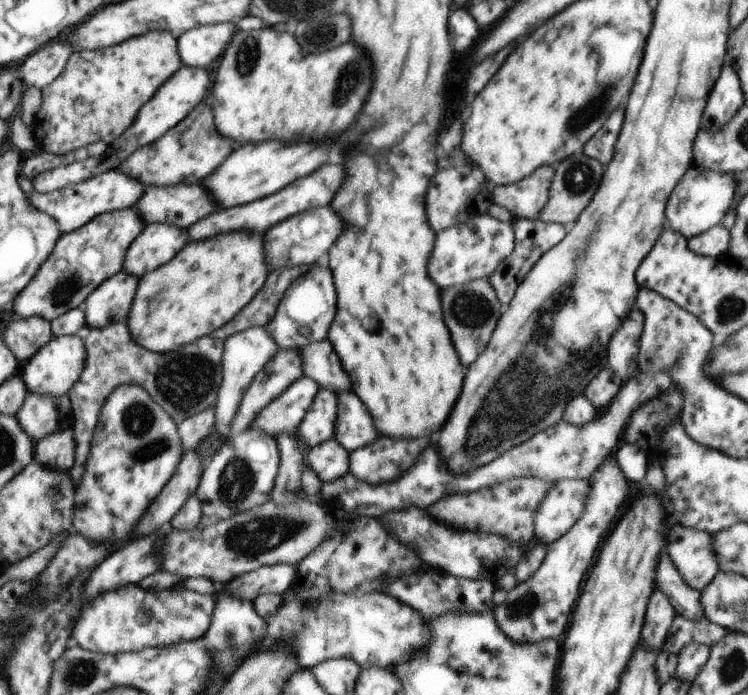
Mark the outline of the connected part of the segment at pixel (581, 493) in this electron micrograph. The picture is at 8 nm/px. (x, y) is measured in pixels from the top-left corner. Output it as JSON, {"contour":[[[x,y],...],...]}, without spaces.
{"contour":[[[560,479],[548,491],[534,515],[535,539],[546,545],[563,537],[584,512],[589,482],[585,479]]]}

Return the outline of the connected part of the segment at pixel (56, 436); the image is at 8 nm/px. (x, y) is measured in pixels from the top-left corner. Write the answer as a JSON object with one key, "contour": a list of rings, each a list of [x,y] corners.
{"contour":[[[71,424],[37,443],[35,461],[55,471],[68,472],[75,461],[75,442]]]}

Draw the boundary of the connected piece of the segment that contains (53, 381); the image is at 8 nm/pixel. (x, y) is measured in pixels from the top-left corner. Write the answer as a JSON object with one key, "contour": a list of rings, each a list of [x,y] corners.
{"contour":[[[82,333],[72,336],[54,336],[30,361],[22,364],[19,374],[26,383],[27,390],[51,397],[67,395],[85,369],[87,352],[83,338],[84,334],[82,335]]]}

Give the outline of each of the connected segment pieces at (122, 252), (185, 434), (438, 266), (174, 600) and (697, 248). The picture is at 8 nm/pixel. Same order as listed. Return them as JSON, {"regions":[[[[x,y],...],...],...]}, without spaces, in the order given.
{"regions":[[[[120,209],[94,217],[74,232],[60,235],[52,254],[40,266],[36,282],[16,297],[16,306],[10,309],[22,319],[41,316],[52,322],[70,309],[82,307],[87,296],[106,279],[123,270],[123,262],[133,240],[141,233],[145,224],[134,210]]],[[[215,407],[200,411],[177,425],[184,452],[191,451],[197,446],[197,443],[210,435],[214,425]]],[[[480,214],[472,217],[467,223],[462,223],[436,236],[436,246],[428,264],[430,278],[440,286],[456,286],[465,282],[488,278],[499,264],[513,253],[515,247],[515,232],[513,225],[490,214]]],[[[137,584],[121,586],[85,602],[75,620],[71,642],[87,651],[116,654],[200,639],[211,623],[212,598],[190,589],[153,591]]],[[[720,224],[687,239],[687,243],[694,254],[715,259],[728,253],[730,239],[729,230]]]]}

